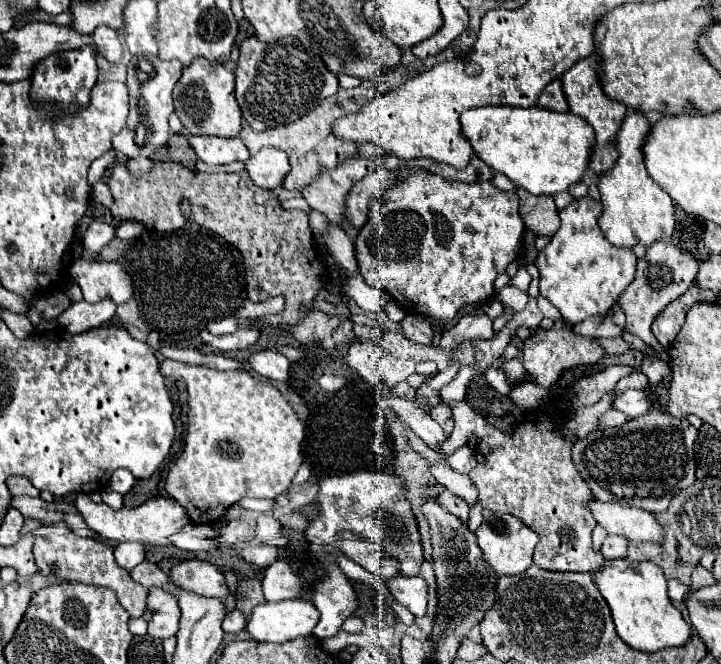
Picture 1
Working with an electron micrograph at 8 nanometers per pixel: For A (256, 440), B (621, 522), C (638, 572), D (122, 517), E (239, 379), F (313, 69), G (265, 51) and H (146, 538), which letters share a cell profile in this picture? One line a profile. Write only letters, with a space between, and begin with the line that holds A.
A E
B
C
D H
F G

